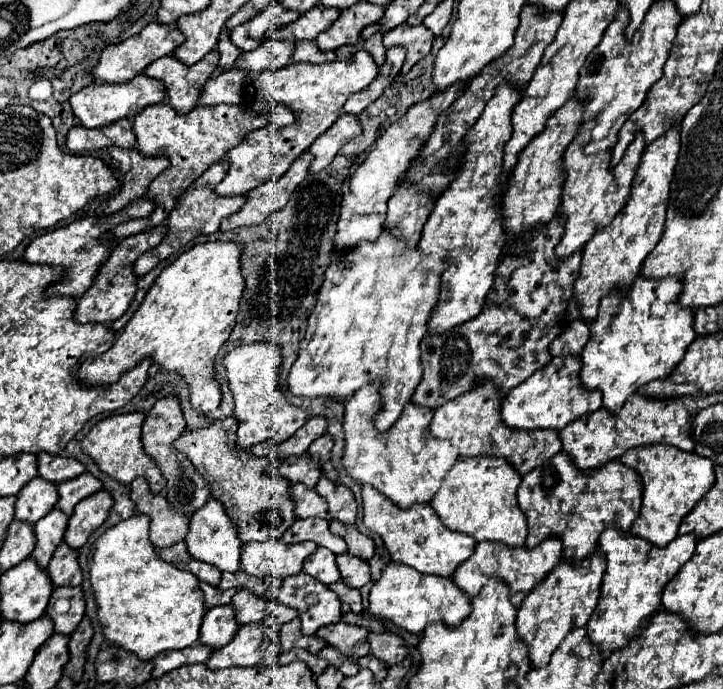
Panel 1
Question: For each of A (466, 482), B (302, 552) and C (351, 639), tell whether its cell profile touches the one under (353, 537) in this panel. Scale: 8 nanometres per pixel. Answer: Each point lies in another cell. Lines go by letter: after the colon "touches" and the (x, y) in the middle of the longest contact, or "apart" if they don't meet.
A: apart
B: apart
C: apart

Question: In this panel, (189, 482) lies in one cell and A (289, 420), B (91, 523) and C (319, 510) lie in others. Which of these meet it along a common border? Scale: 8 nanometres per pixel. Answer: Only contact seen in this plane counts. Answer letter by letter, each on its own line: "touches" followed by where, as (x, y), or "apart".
A: apart
B: apart
C: apart

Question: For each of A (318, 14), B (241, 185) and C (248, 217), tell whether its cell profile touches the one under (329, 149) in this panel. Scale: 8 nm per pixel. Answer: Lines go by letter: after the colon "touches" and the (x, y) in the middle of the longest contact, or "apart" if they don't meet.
A: apart
B: touches (324, 132)
C: touches (310, 161)

